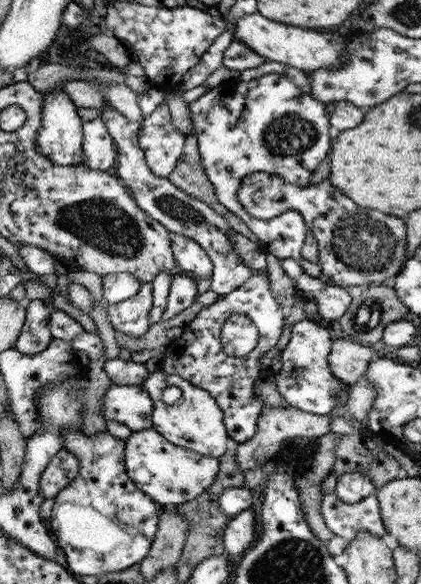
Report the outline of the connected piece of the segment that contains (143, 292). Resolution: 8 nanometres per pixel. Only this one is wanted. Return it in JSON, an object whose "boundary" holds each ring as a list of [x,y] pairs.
{"boundary":[[[151,282],[141,283],[140,290],[134,296],[108,307],[108,316],[113,328],[117,332],[123,332],[128,336],[140,338],[146,334],[148,328],[153,325],[150,322],[149,313],[153,305],[153,286]]]}

